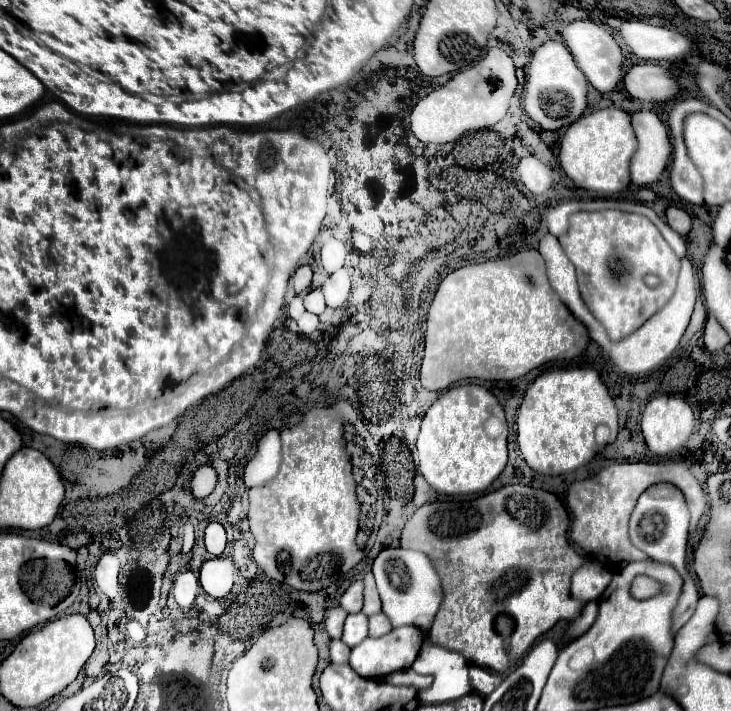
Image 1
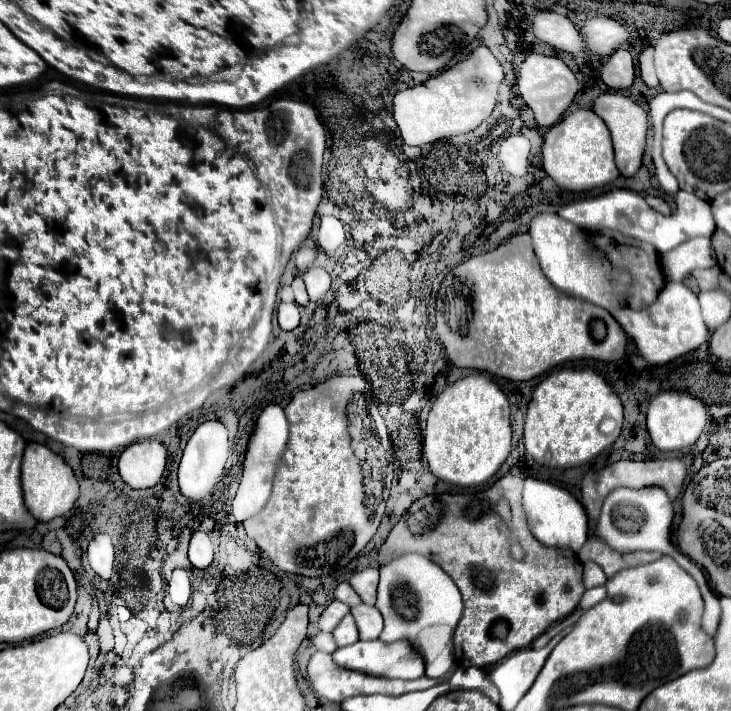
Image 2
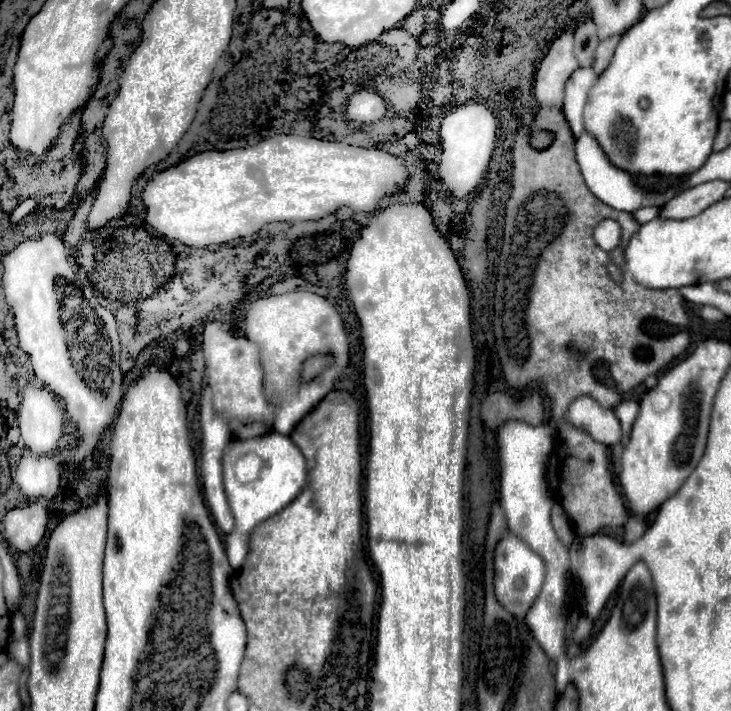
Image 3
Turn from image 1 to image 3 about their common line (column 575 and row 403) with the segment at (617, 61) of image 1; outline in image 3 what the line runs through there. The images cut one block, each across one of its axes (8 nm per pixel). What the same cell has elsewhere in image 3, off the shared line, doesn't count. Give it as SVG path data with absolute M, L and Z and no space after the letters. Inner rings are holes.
M26 386L18 416L20 436L32 456L48 454L62 438L66 412L50 390Z

